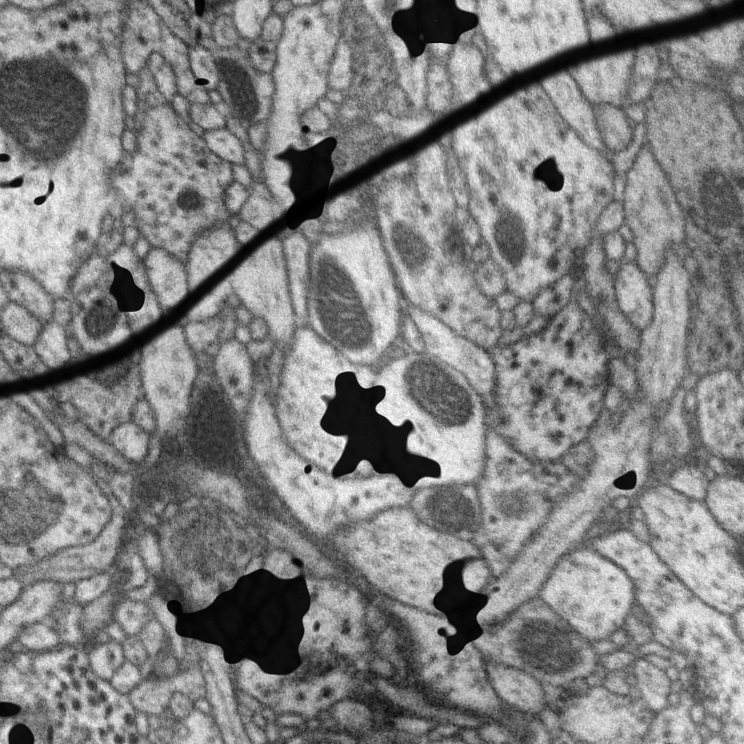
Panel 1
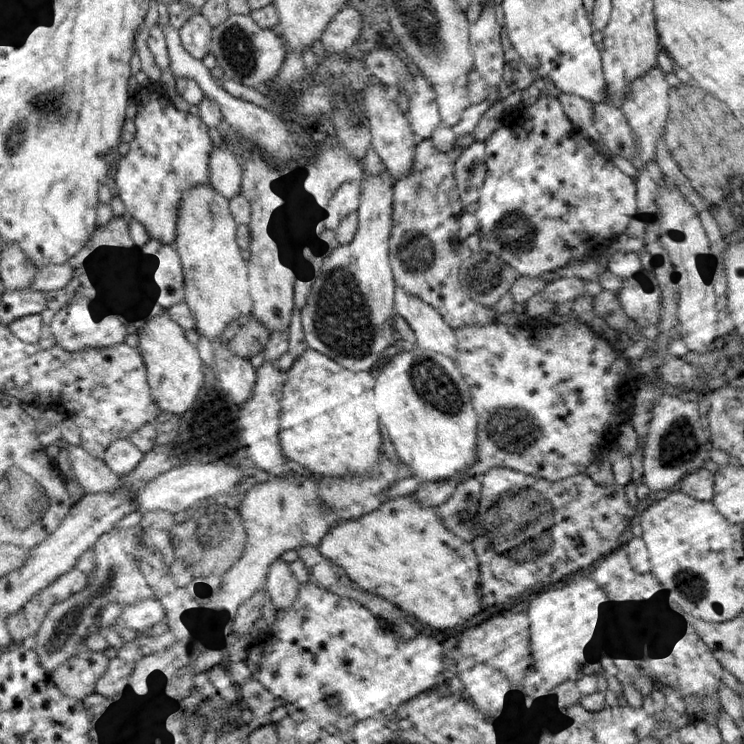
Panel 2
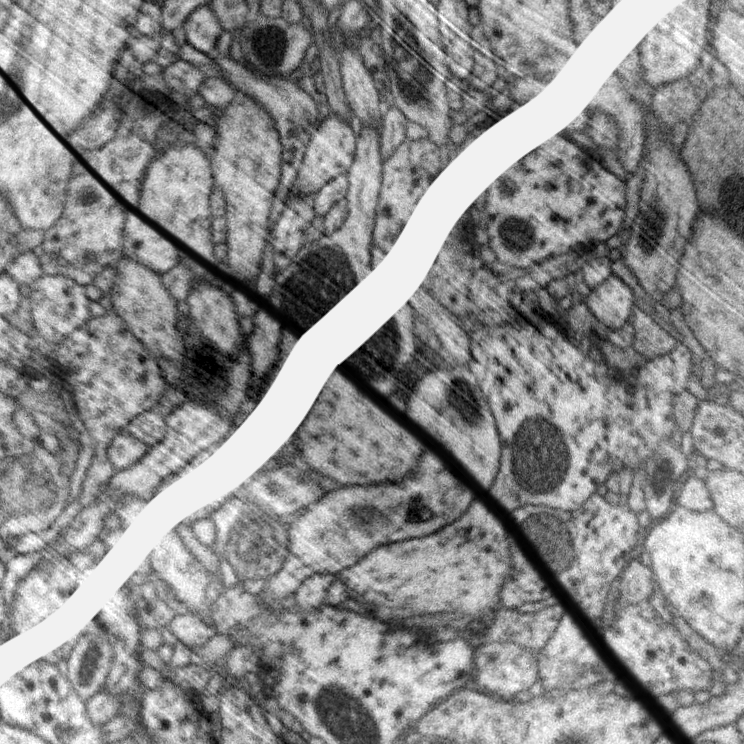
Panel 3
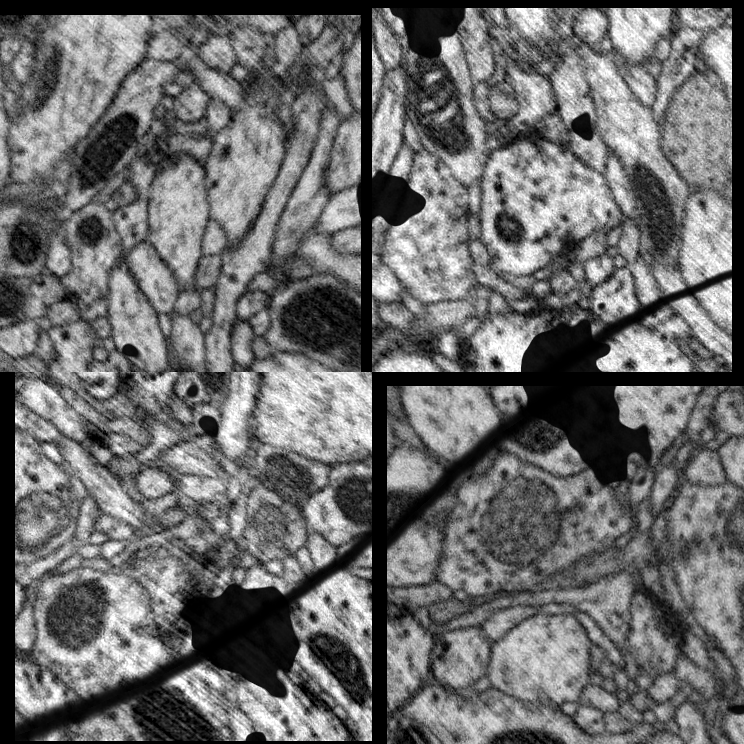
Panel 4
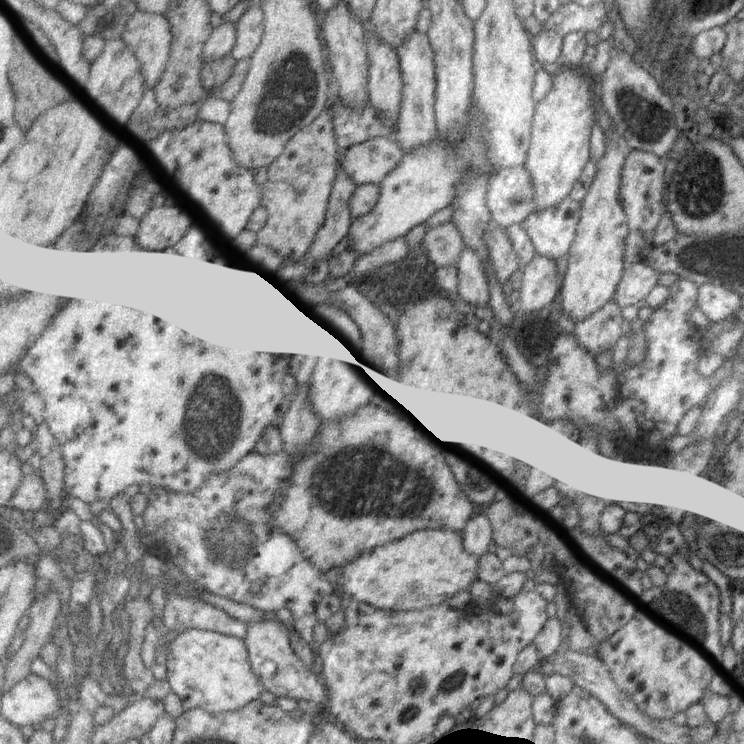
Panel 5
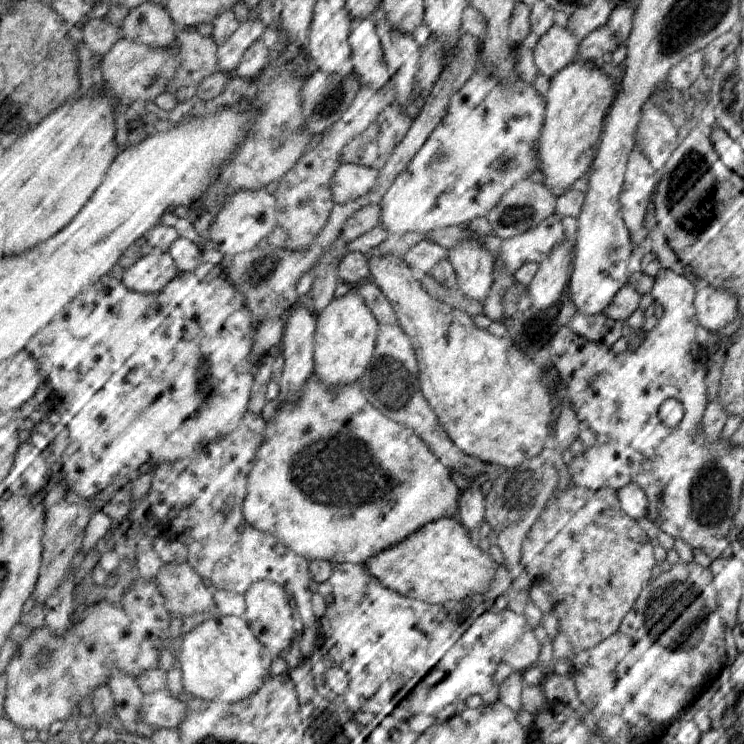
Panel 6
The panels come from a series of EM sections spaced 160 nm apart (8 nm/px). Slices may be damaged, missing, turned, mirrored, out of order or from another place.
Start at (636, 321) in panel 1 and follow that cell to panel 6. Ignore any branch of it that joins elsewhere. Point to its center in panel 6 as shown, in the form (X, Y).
(149, 273)

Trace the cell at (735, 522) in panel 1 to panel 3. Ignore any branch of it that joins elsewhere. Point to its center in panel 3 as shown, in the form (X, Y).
(735, 499)

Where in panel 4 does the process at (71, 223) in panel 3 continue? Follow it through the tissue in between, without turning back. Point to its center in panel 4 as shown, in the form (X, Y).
(91, 234)

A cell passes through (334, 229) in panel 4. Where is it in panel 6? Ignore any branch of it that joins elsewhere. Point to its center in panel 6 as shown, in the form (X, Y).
(349, 182)

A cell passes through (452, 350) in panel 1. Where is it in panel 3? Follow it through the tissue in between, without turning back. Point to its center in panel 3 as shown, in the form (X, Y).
(455, 341)

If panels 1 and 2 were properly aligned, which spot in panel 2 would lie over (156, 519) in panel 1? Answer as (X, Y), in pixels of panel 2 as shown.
(144, 518)

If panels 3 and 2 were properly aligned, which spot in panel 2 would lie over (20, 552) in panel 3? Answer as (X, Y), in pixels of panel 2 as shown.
(6, 562)

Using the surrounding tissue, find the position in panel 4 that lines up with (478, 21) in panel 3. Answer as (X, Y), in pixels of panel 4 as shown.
(490, 26)

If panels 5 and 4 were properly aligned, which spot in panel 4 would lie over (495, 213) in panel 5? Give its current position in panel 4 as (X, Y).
(221, 253)

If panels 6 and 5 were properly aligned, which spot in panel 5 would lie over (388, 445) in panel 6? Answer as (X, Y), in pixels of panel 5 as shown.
(396, 451)

